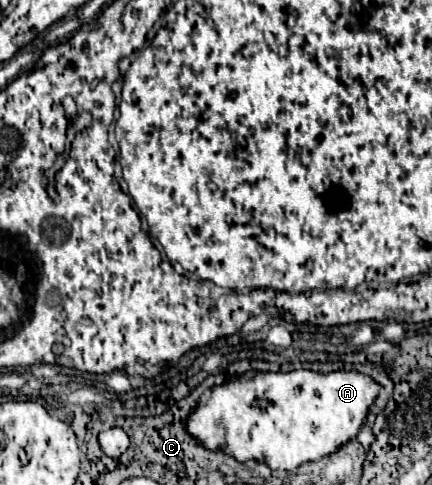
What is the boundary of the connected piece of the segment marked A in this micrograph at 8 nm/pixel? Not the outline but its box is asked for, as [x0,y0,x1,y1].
[186,371,378,469]

